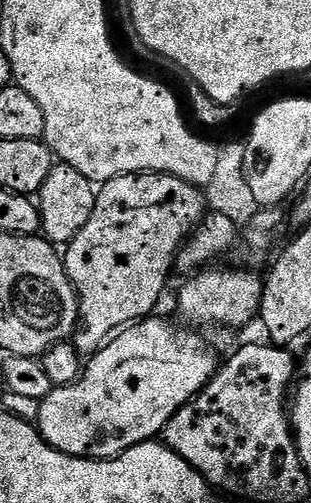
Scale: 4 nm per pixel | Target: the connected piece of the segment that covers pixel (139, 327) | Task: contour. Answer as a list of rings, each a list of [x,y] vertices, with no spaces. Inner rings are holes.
[[[158,316],[142,318],[113,335],[88,359],[83,376],[70,386],[58,386],[36,407],[35,425],[59,452],[76,458],[117,458],[144,442],[154,441],[165,426],[217,373],[219,357],[192,329],[180,330]]]

